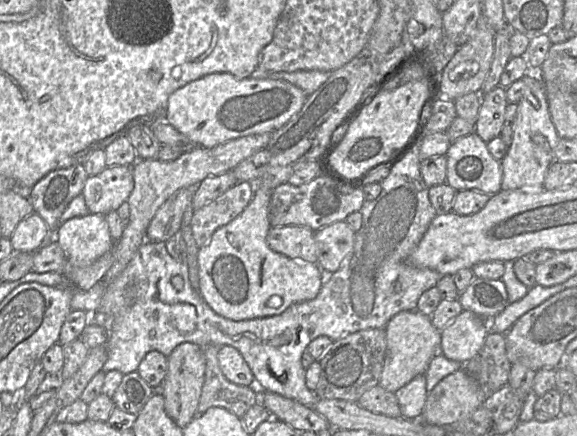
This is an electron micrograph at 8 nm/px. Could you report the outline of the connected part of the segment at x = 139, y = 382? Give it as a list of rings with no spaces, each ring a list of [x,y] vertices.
[[[134,371],[123,376],[112,400],[115,407],[137,415],[152,395],[153,388],[137,371]]]

